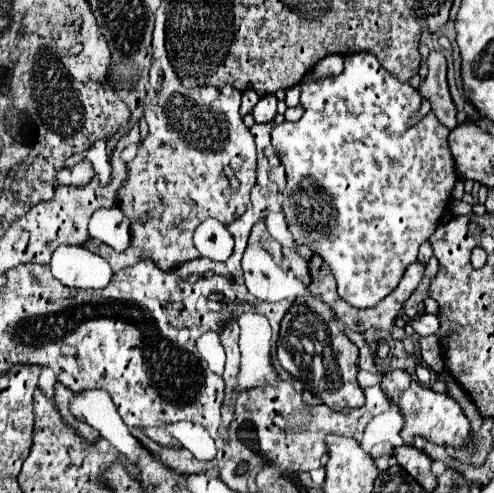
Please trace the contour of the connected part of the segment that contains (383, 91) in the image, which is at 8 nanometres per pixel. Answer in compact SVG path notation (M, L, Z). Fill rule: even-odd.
M359 52L359 54L347 56L345 58L345 70L339 76L323 76L323 78L317 78L317 80L311 80L309 76L305 76L303 82L299 84L299 88L301 88L301 106L305 108L301 120L299 122L277 124L277 126L273 126L273 132L271 132L271 144L273 144L275 152L277 152L277 156L281 158L281 164L285 160L285 170L287 170L287 188L281 194L285 220L287 220L287 226L289 226L291 234L297 236L297 242L311 246L311 250L315 254L319 254L331 266L331 270L335 274L335 280L337 280L339 296L345 302L349 302L351 306L355 306L355 308L369 308L369 306L375 306L389 292L395 290L395 286L399 284L399 280L405 274L405 268L417 260L419 246L429 240L429 236L439 226L439 220L441 220L445 208L451 204L451 192L453 192L455 182L457 182L459 176L457 176L455 160L453 160L451 150L447 146L449 130L447 130L445 124L435 120L433 112L425 114L417 124L409 126L409 118L415 116L419 112L419 108L421 108L419 90L413 88L409 82L395 80L375 60L375 56L371 56L367 52Z

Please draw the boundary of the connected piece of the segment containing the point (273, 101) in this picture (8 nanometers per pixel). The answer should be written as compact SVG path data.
M273 94L263 96L263 98L257 102L257 106L253 108L251 114L253 114L255 122L259 122L259 124L273 122L273 118L275 118L275 114L277 114L277 98L275 98Z

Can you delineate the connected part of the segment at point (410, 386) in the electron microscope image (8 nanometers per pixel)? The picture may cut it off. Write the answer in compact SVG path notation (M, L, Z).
M397 370L397 372L387 372L381 380L381 388L387 394L387 398L391 400L391 404L395 404L397 408L401 408L401 414L405 418L401 436L407 438L409 444L413 436L425 436L435 444L441 446L453 446L453 448L471 448L469 440L469 420L465 418L461 406L447 394L435 394L431 388L423 388L417 380L413 380L411 376L407 376L407 372Z

